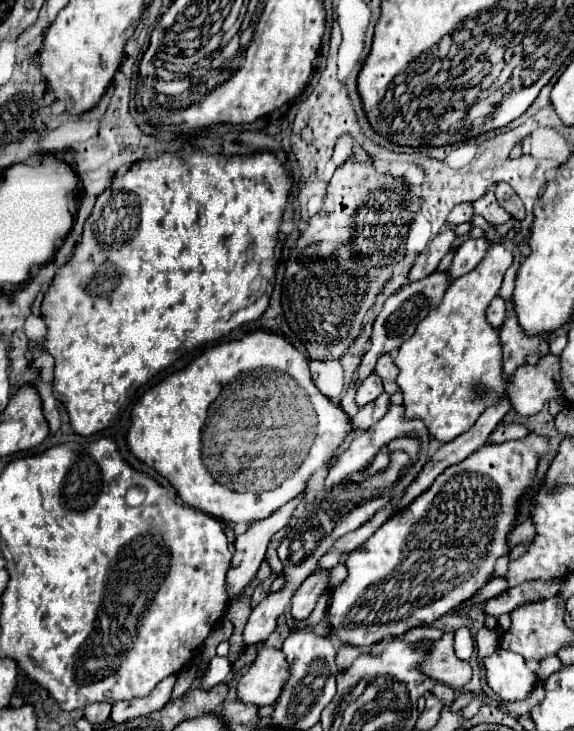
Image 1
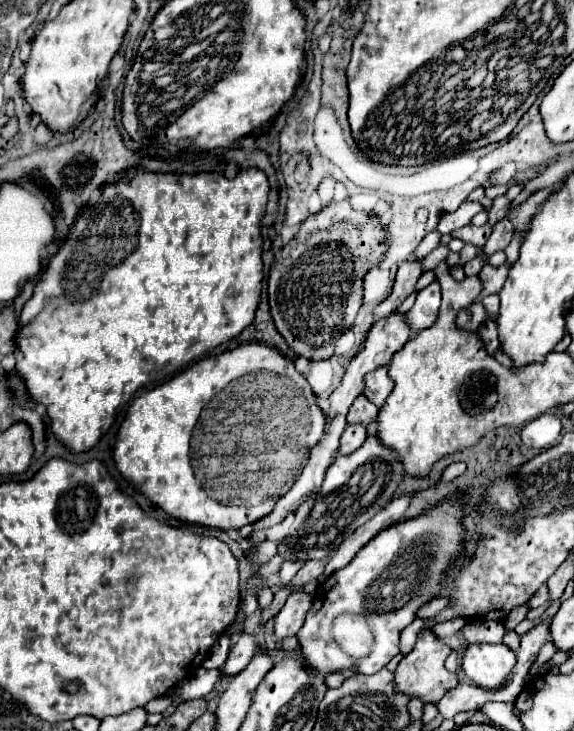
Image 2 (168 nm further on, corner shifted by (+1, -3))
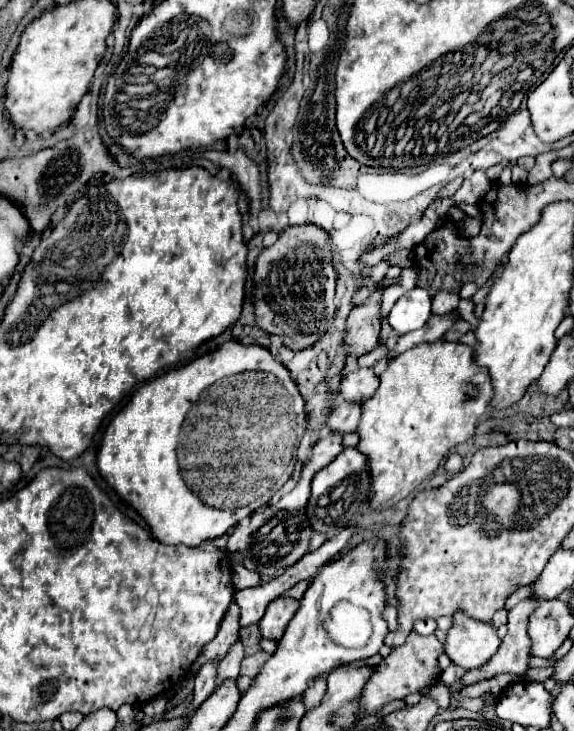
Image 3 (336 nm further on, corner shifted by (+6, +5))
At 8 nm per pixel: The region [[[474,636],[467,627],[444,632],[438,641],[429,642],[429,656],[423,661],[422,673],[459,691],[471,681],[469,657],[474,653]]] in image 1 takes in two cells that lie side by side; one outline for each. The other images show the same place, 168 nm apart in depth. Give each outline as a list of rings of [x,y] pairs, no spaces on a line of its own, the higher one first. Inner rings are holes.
[[[460,627],[454,631],[454,648],[459,659],[469,660],[469,657],[474,653],[474,647],[474,636],[469,628]]]
[[[444,632],[438,641],[429,642],[429,656],[423,661],[422,673],[459,691],[473,675],[469,661],[459,659],[454,648],[454,632]]]

